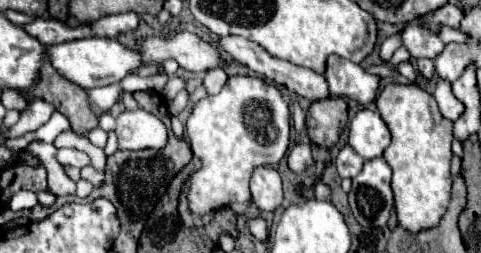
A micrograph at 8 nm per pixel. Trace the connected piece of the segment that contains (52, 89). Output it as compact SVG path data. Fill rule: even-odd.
M48 60L42 64L40 80L32 88L32 94L52 102L62 114L66 114L70 118L70 128L78 134L88 134L98 126L98 116L90 108L88 92L78 84L70 84L64 76L58 76Z

